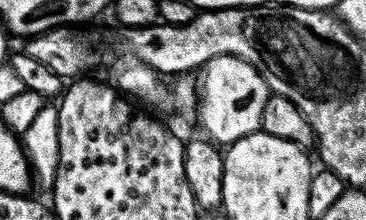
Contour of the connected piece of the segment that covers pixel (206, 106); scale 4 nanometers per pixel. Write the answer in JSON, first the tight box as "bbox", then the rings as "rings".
{"bbox":[198,55,272,146],"rings":[[[220,55],[203,65],[200,75],[198,118],[211,141],[229,146],[261,129],[260,114],[264,114],[264,106],[272,93],[251,64],[232,55]]]}

